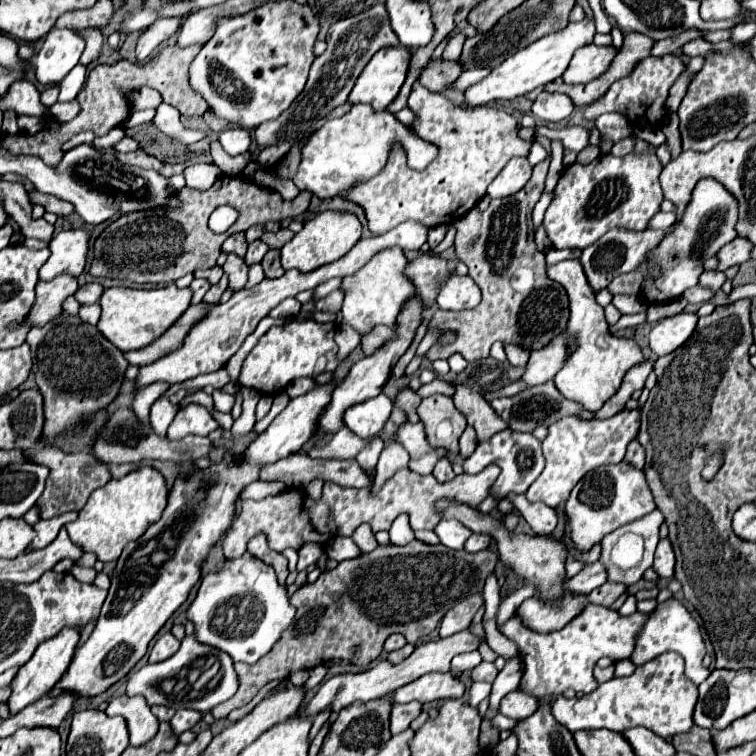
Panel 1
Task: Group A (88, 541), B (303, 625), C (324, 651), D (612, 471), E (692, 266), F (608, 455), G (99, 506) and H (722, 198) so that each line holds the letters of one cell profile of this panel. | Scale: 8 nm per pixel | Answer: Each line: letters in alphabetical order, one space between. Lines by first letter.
A G
B C
D
E H
F

